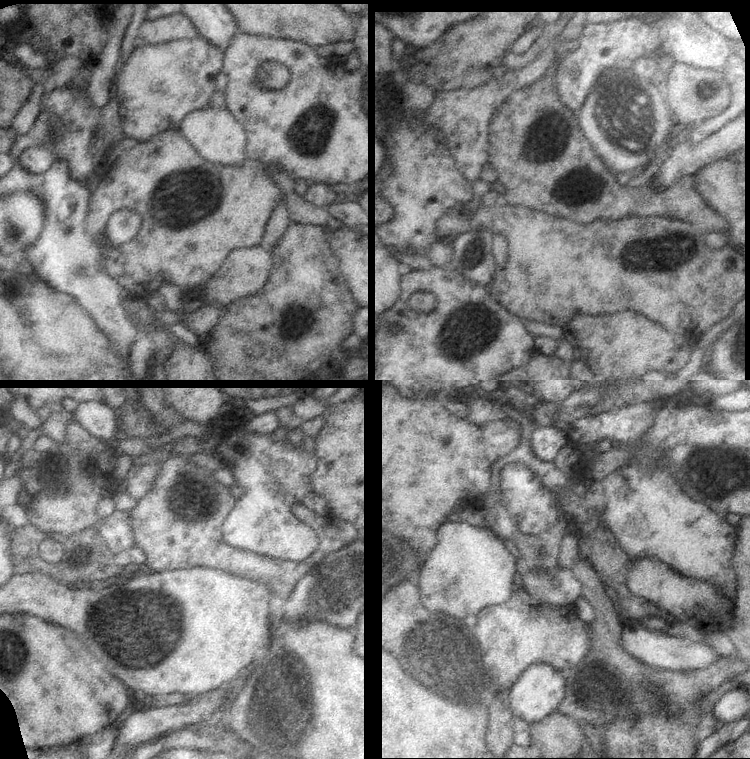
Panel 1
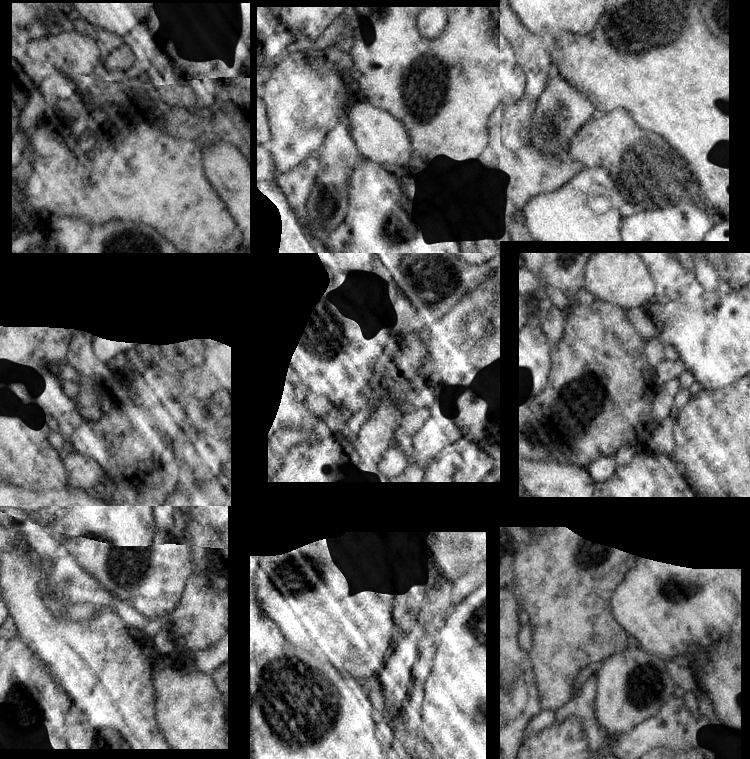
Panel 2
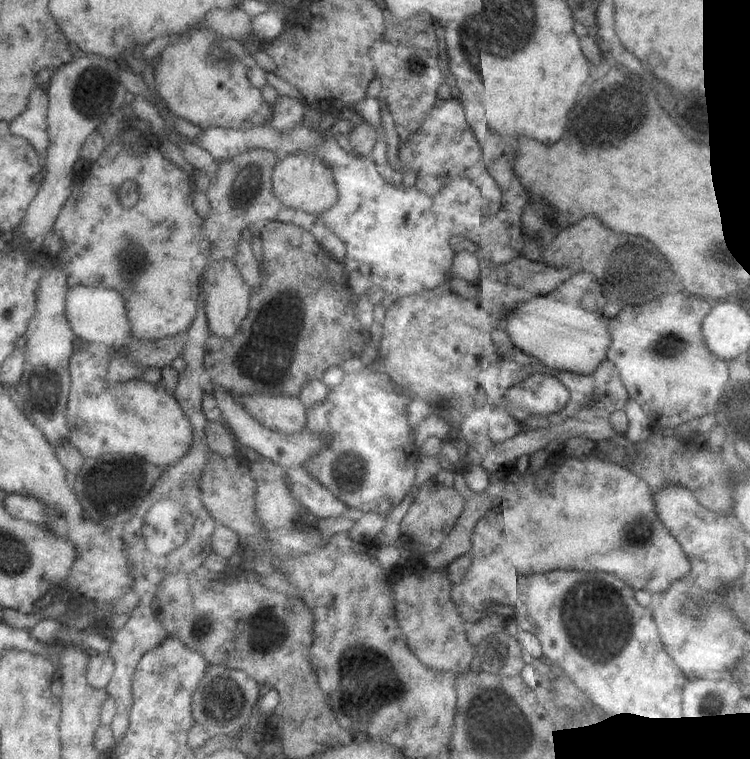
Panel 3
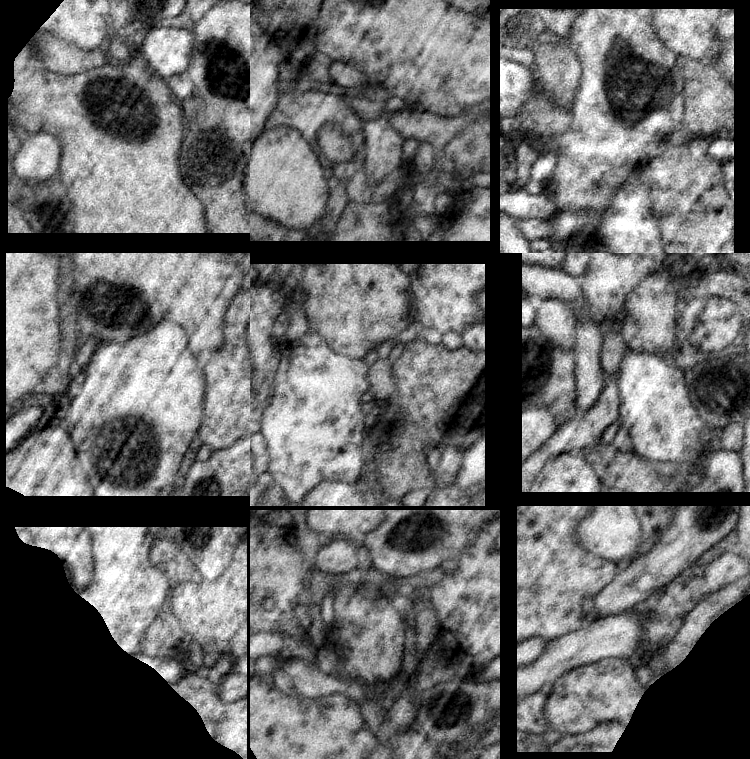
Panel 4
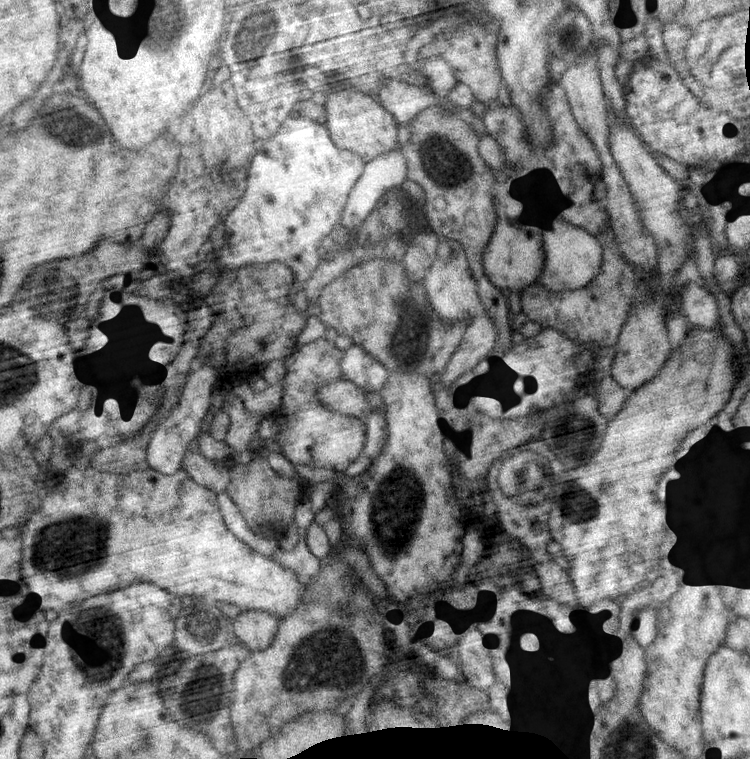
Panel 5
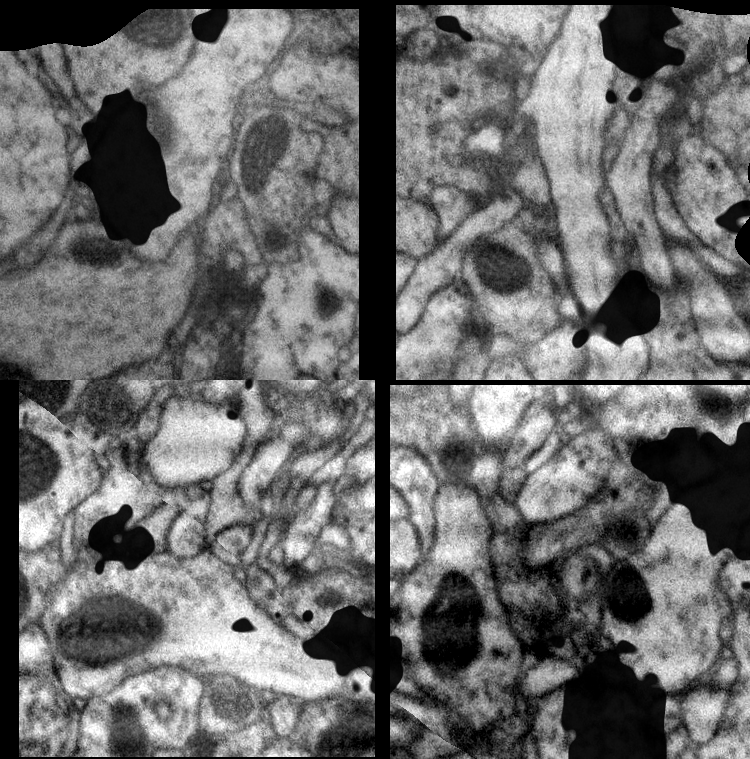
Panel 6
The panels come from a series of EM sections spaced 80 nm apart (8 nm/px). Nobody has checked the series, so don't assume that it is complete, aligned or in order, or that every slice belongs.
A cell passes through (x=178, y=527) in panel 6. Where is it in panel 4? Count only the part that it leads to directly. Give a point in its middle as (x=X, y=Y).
(x=383, y=148)

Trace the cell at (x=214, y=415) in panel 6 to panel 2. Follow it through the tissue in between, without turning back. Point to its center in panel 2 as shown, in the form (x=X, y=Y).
(x=562, y=221)

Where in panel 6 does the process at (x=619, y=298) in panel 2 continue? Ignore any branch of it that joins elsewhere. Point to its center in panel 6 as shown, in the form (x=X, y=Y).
(x=400, y=224)

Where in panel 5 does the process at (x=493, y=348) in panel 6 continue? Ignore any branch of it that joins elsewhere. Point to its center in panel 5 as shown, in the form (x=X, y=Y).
(x=561, y=176)

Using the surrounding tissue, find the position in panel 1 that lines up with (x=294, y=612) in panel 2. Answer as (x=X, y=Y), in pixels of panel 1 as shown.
(x=48, y=649)

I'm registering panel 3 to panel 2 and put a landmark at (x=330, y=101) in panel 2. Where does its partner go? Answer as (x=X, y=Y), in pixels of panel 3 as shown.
(x=37, y=287)

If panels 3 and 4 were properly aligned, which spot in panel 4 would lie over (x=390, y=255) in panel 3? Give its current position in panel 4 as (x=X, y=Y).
(x=330, y=394)

